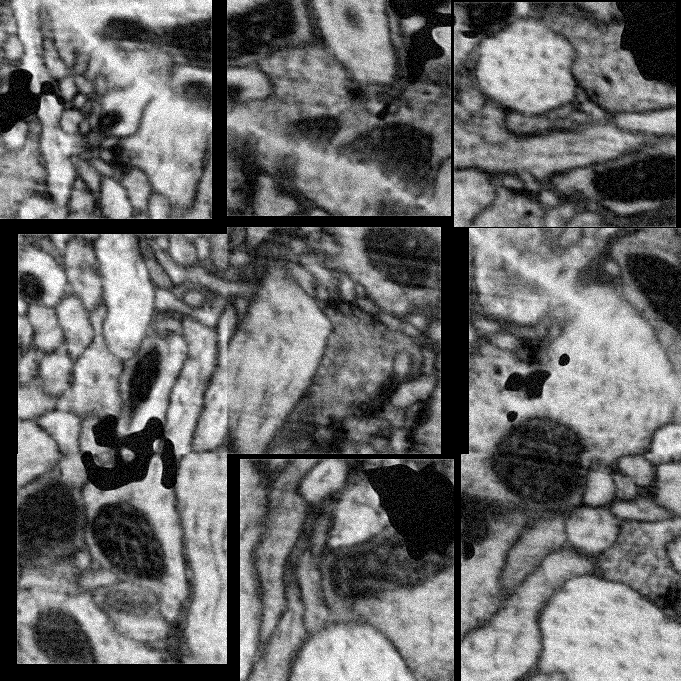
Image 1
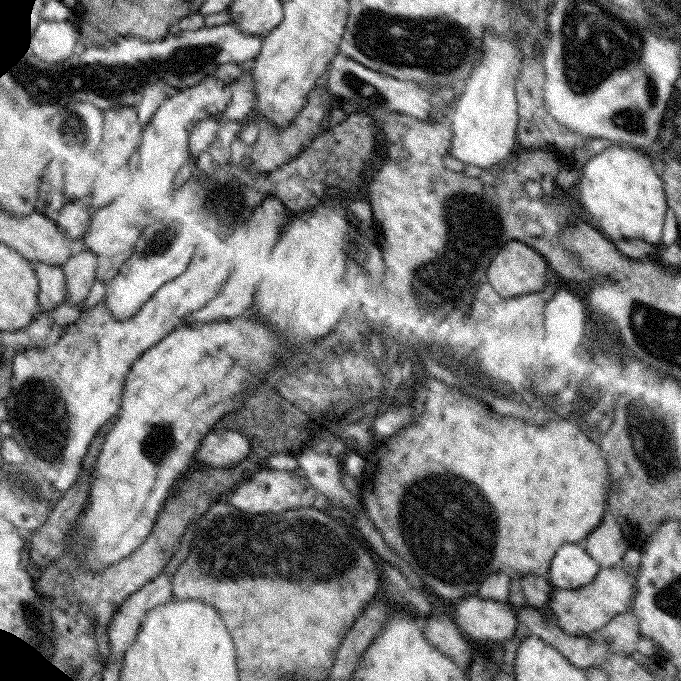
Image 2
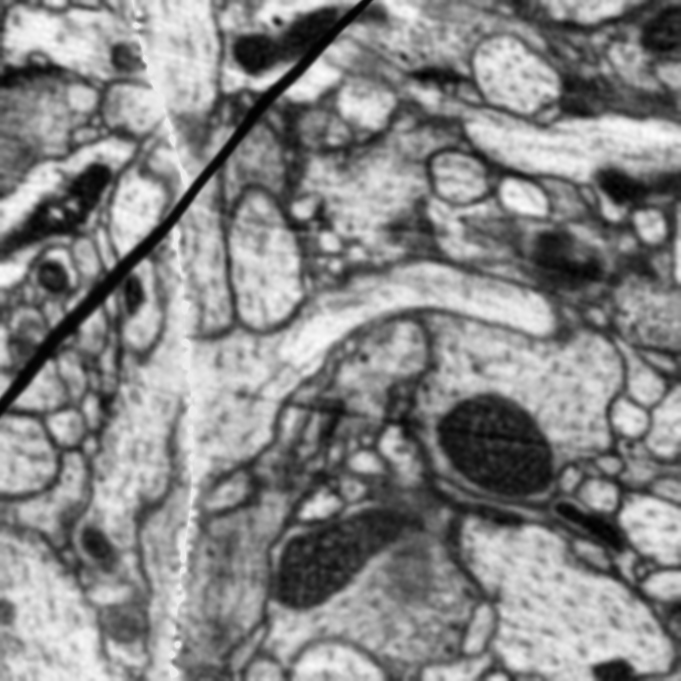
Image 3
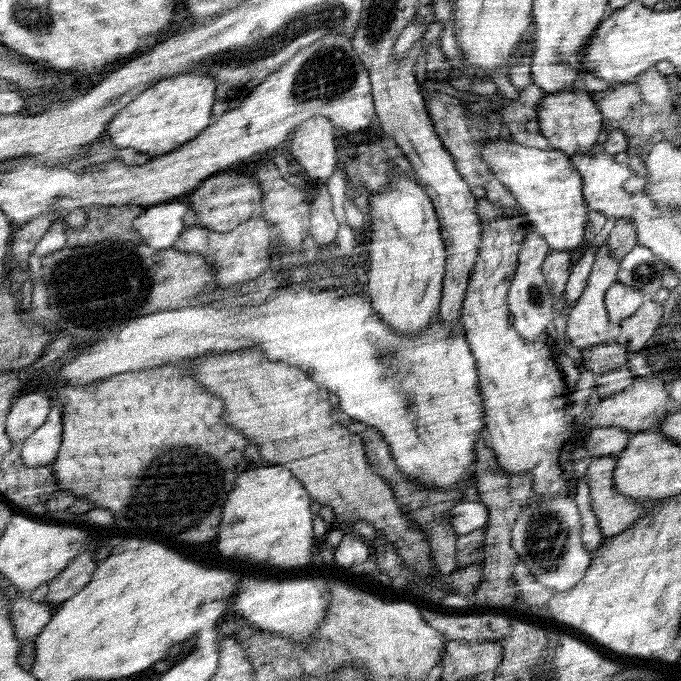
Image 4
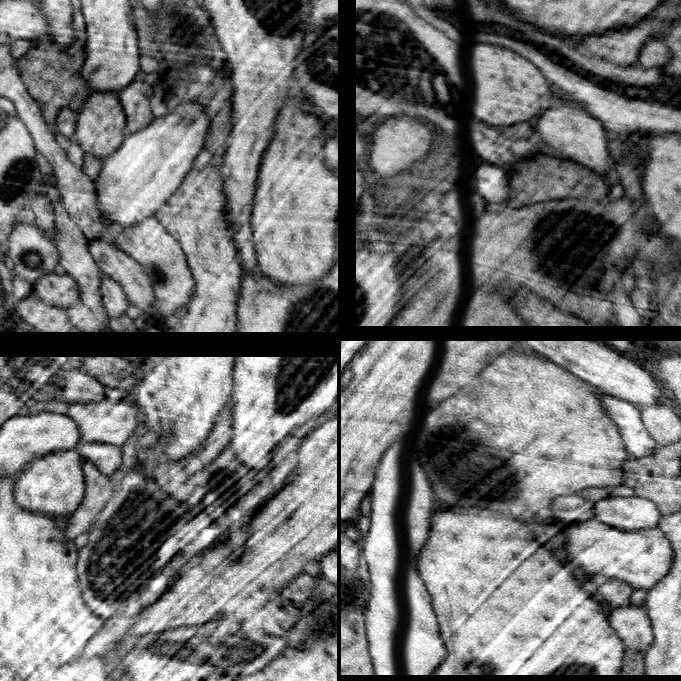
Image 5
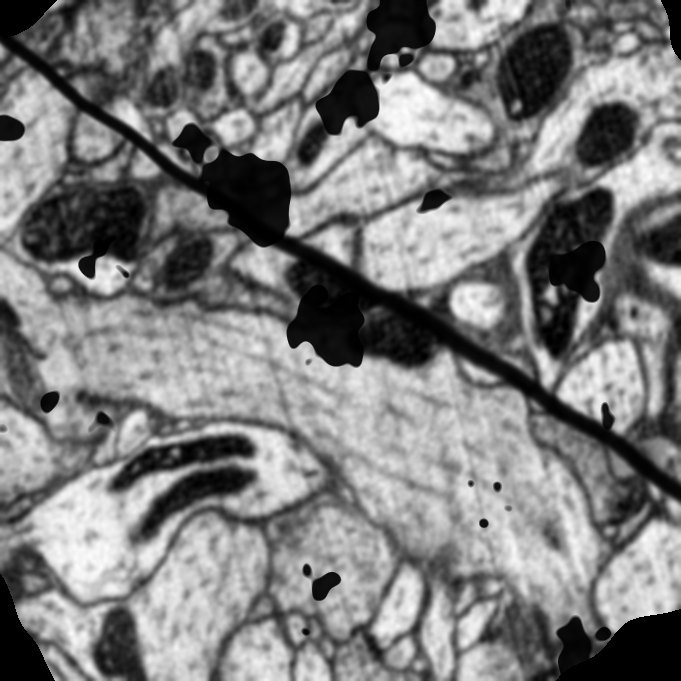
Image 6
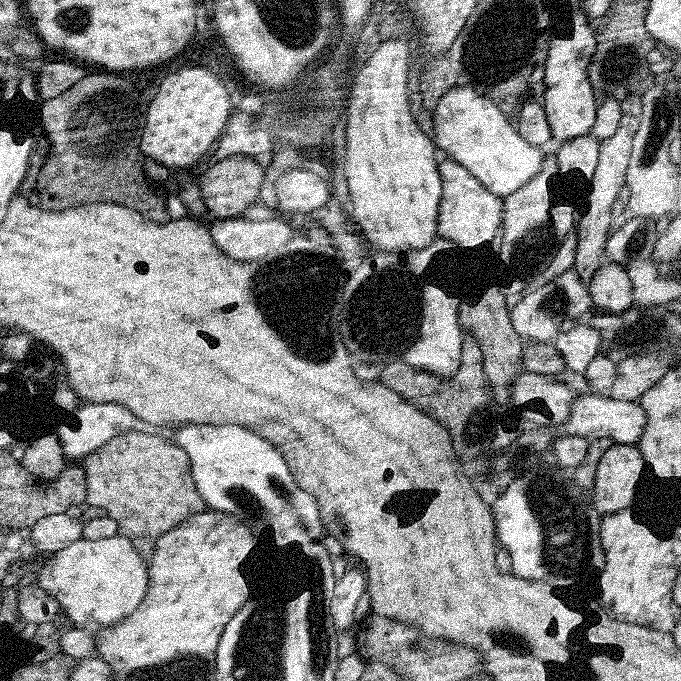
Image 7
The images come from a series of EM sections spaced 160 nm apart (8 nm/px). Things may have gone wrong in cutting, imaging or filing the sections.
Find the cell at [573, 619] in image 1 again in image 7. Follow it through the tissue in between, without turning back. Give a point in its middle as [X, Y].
[204, 569]

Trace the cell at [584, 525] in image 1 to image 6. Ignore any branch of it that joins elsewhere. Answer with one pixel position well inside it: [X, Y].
[313, 676]

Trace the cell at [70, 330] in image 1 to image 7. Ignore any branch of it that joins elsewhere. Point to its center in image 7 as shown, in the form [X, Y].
[610, 288]

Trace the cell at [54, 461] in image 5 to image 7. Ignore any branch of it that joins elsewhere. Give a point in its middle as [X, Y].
[618, 468]

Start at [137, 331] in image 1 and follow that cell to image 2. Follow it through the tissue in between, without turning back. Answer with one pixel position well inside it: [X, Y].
[163, 149]

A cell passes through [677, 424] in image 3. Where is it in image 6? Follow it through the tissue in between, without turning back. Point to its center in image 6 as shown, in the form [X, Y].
[490, 675]

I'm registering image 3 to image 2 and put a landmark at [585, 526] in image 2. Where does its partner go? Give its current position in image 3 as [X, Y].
[626, 382]

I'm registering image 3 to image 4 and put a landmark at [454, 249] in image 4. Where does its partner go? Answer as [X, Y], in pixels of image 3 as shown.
[217, 231]

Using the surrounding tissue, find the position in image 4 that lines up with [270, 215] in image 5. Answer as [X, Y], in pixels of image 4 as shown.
[426, 231]

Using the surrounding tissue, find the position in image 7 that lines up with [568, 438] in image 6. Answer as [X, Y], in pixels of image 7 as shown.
[130, 201]

